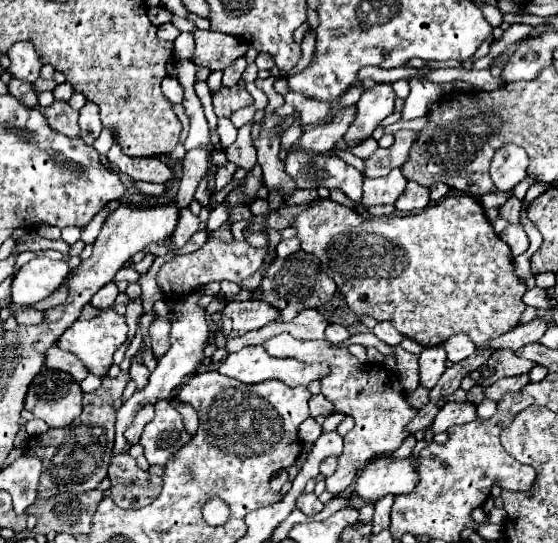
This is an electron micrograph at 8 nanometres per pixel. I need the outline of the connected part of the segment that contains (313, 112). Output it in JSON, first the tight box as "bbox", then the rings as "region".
{"bbox":[285,92,329,126],"region":[[[295,92],[285,94],[285,100],[287,100],[287,104],[293,104],[301,112],[303,126],[317,124],[317,122],[325,120],[325,116],[329,116],[329,102],[309,100],[309,98],[305,98],[301,94],[295,94]]]}

